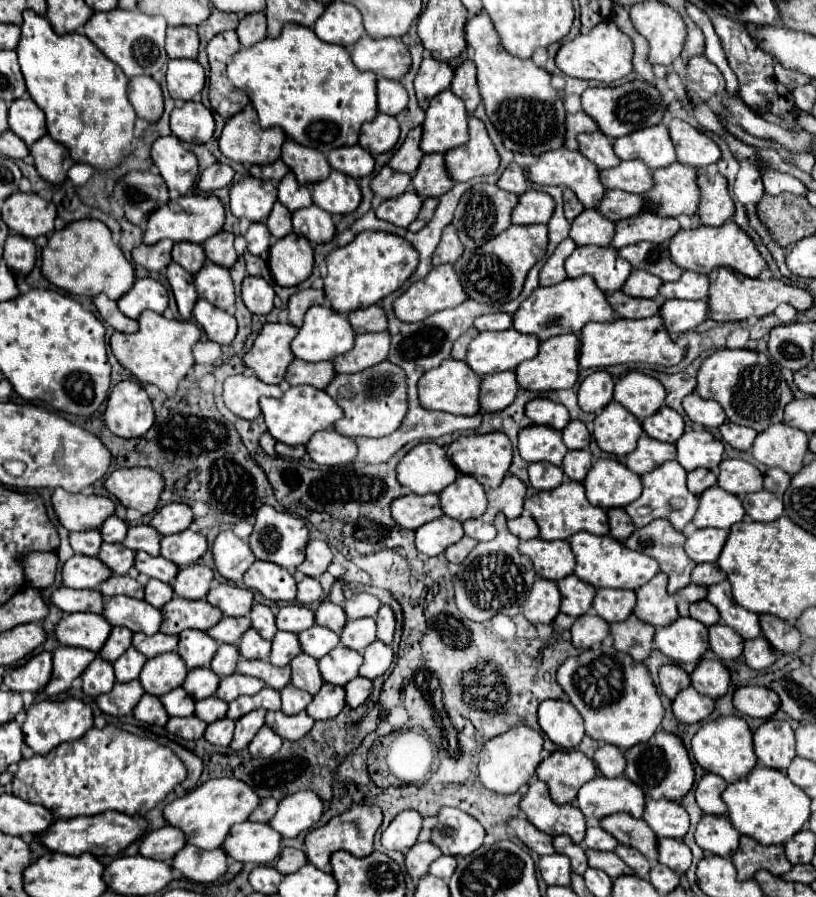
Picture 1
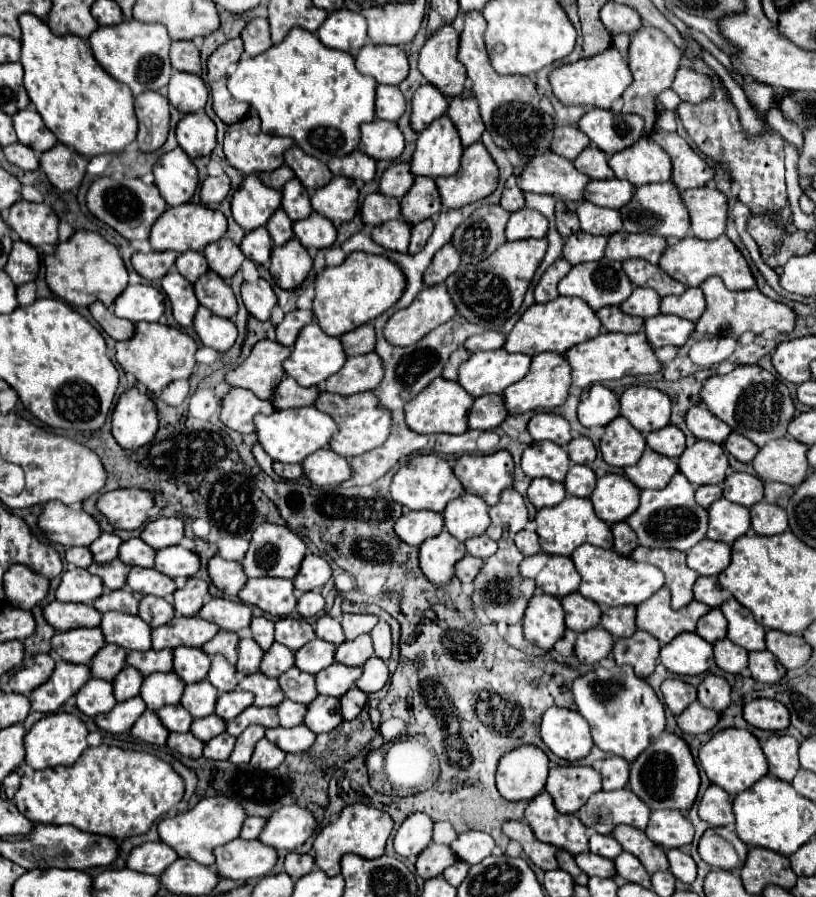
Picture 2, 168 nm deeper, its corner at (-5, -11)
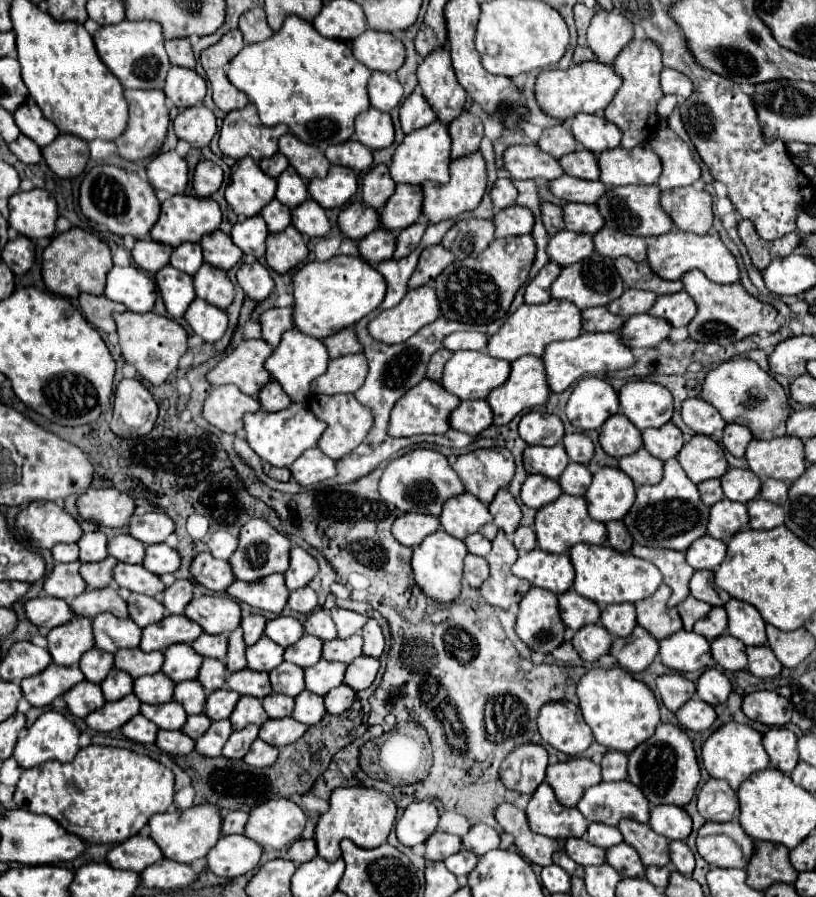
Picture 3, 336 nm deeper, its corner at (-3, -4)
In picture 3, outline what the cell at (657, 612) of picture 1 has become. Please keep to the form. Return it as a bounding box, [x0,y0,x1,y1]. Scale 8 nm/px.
[635,583,685,641]

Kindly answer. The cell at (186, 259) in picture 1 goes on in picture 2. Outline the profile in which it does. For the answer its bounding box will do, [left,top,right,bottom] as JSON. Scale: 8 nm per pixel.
[175,252,207,282]

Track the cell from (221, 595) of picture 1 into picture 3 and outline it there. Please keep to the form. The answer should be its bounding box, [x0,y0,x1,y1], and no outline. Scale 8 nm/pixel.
[185,595,241,633]

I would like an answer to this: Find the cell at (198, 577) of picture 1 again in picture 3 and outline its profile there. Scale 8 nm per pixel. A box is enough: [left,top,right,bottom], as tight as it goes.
[163,579,193,615]

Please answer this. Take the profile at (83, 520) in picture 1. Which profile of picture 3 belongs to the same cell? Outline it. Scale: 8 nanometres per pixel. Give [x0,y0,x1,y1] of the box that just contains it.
[17,501,83,549]

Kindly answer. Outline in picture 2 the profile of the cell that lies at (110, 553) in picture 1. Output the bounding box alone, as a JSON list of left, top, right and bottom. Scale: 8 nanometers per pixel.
[87,558,131,590]

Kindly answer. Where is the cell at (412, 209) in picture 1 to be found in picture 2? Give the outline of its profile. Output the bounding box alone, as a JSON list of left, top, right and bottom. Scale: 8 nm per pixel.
[371,220,411,252]

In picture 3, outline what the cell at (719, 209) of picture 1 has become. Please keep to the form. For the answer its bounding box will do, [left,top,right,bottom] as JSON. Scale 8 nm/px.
[661,185,713,235]

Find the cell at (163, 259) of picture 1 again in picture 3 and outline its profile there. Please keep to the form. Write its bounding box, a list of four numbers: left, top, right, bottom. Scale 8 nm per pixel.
[133,239,173,273]

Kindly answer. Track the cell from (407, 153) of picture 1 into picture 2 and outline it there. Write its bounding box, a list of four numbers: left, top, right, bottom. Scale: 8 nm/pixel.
[379,162,415,200]

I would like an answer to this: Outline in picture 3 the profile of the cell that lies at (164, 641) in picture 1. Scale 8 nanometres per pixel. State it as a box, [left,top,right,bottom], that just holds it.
[115,647,163,679]

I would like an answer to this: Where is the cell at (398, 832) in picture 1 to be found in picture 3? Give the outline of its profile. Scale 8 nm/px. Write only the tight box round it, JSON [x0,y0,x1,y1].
[395,801,439,847]

